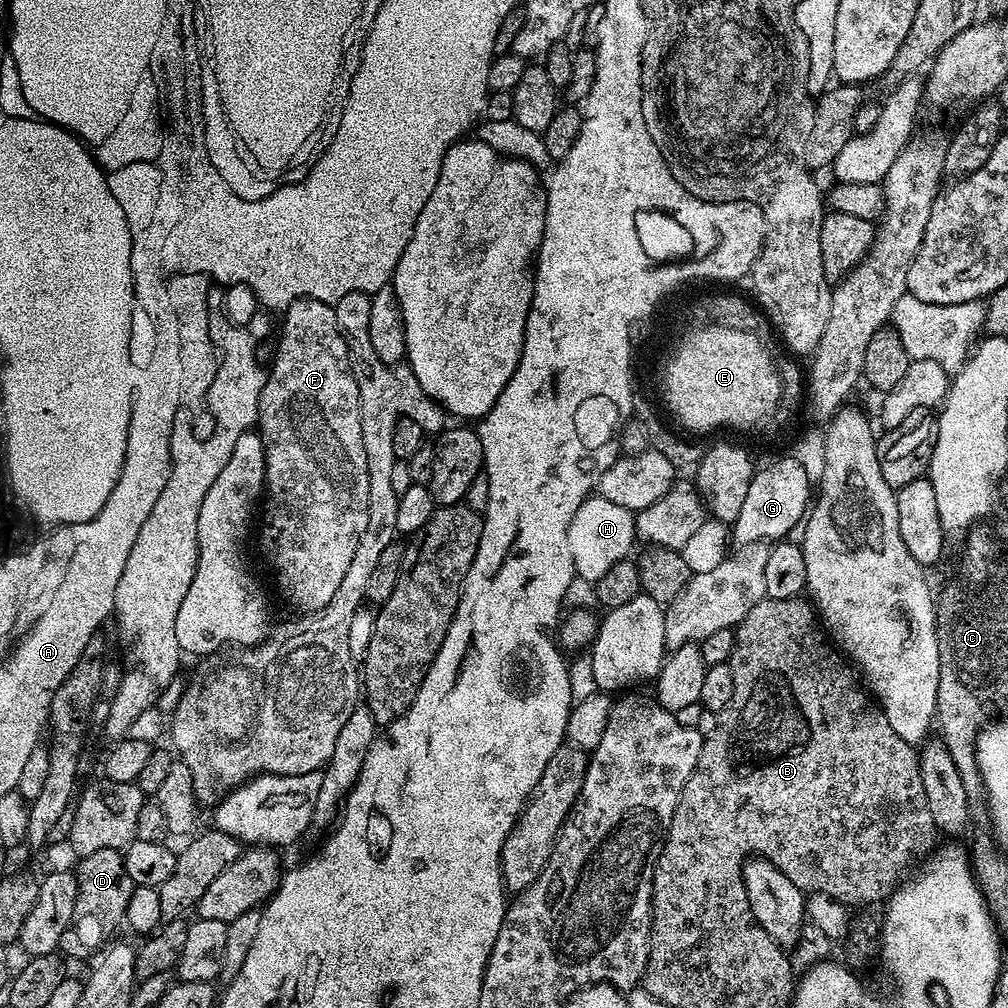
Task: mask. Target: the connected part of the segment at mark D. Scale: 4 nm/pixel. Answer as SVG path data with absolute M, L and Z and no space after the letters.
M117 849L94 850L94 854L83 857L74 868L78 882L78 898L74 902L72 927L62 945L69 957L83 952L103 949L113 939L116 927L124 924L126 906L130 906L130 894L134 887L130 874L126 874L124 857Z

